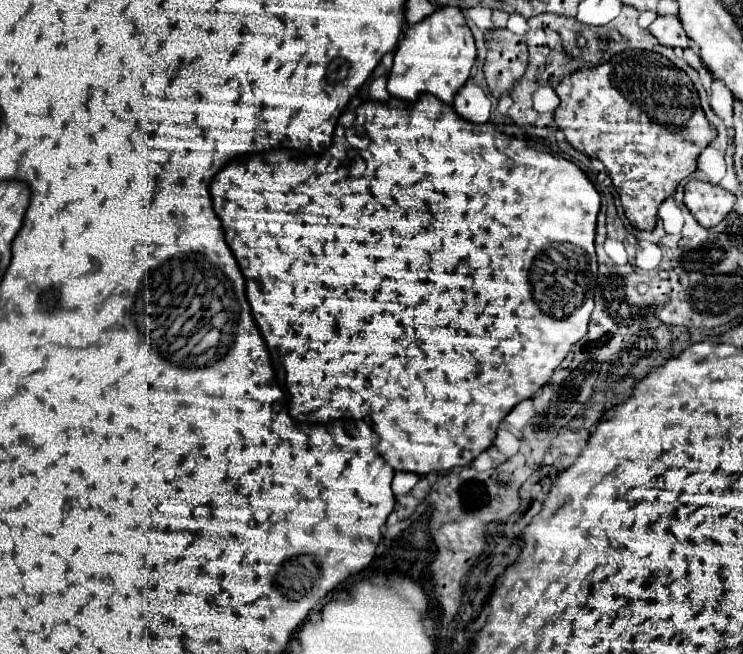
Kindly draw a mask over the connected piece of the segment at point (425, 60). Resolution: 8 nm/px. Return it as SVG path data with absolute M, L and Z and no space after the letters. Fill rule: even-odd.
M442 6L434 14L426 16L418 24L410 26L394 52L394 66L388 74L388 92L396 98L416 100L428 92L446 104L470 78L470 70L476 62L474 36L466 24L466 16L458 6Z

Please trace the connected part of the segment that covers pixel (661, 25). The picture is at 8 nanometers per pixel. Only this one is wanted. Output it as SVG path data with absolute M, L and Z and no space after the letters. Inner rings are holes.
M658 16L648 26L648 30L664 46L672 46L672 48L676 48L676 46L686 48L688 46L688 36L684 34L684 28L680 26L680 18L676 18L676 16Z

